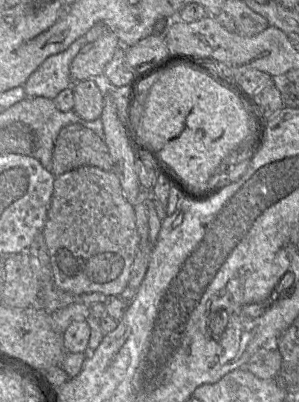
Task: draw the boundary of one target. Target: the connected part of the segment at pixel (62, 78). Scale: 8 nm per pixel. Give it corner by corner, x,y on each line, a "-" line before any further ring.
85,36
75,40
65,51
47,58
23,85
26,98
44,97
53,100
64,89
73,85
70,66
79,51
88,44

